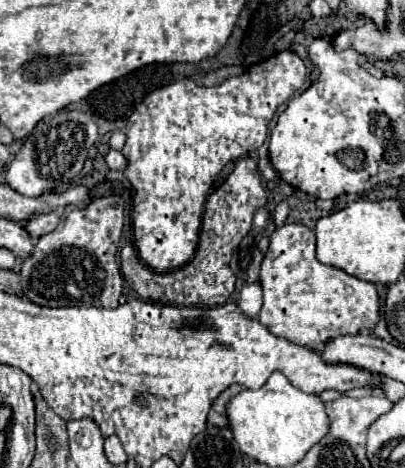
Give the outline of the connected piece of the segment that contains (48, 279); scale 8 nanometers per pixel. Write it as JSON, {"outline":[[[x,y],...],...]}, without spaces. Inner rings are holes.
{"outline":[[[97,197],[83,209],[67,205],[61,213],[59,227],[43,235],[31,257],[21,265],[23,295],[45,307],[117,307],[123,291],[123,277],[117,265],[123,213],[123,197]]]}

